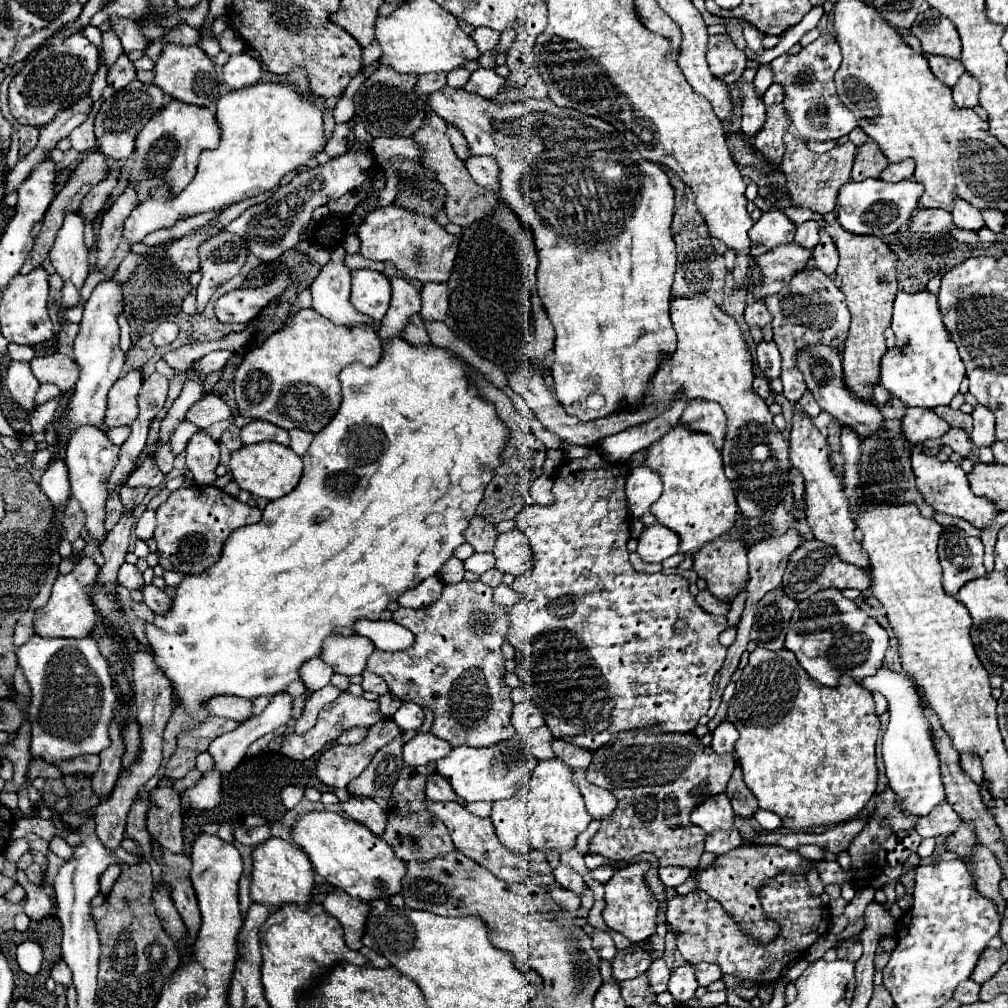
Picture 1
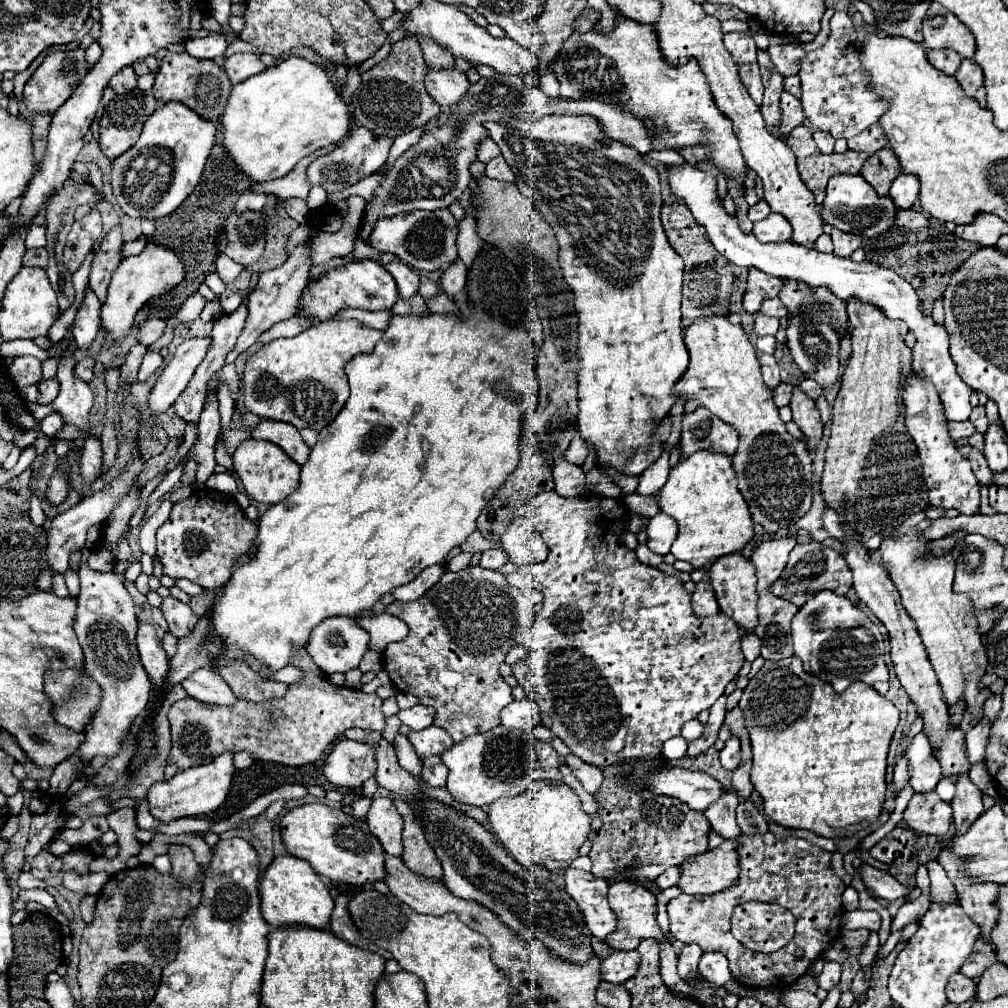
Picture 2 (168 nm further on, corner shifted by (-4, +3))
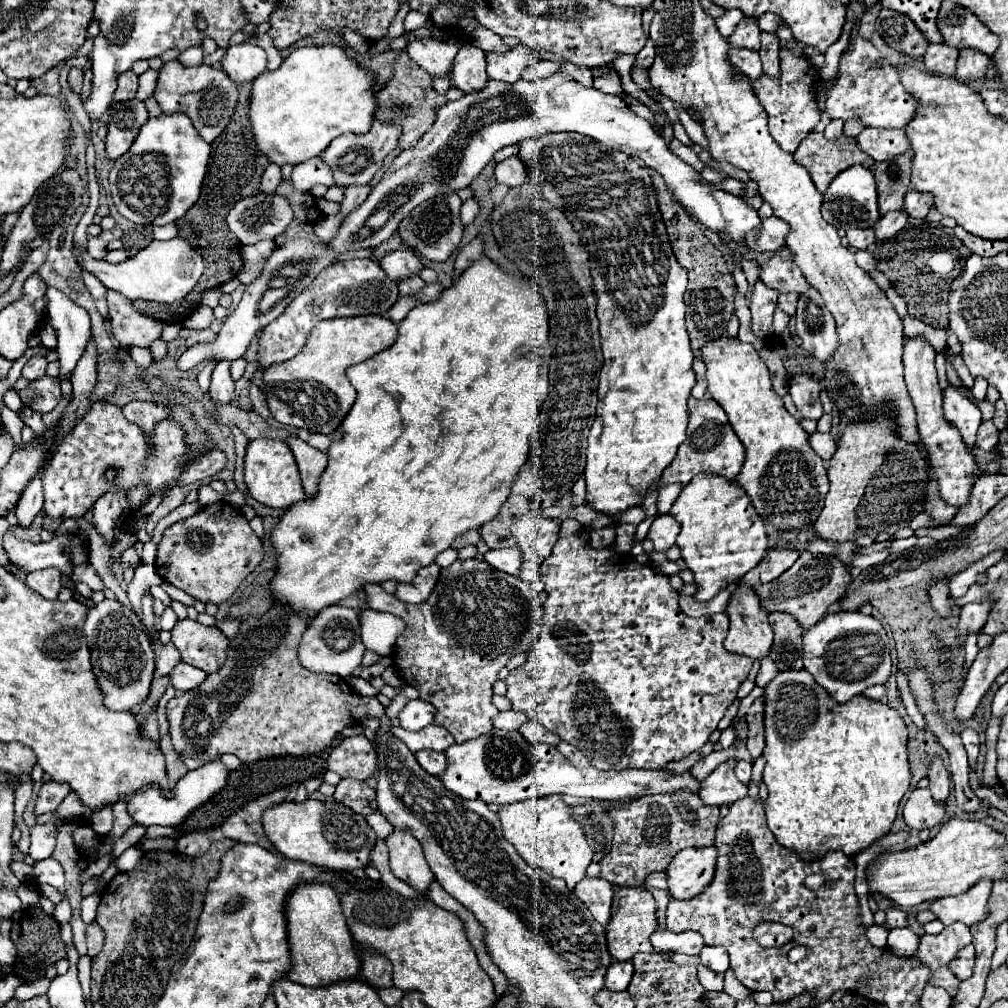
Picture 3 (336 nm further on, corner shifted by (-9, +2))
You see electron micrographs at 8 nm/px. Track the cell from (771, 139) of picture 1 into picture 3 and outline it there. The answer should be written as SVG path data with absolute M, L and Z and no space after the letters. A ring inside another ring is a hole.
M763 32L761 34L761 62L763 62L763 72L767 76L779 76L779 36Z

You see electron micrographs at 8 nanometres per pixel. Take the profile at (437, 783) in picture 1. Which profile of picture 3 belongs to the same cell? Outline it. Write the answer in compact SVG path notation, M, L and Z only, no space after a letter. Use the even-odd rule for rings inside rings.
M423 750L423 752L417 752L415 756L417 756L417 762L421 764L421 768L427 770L429 774L433 774L433 776L439 776L447 766L447 760L445 760L443 752Z

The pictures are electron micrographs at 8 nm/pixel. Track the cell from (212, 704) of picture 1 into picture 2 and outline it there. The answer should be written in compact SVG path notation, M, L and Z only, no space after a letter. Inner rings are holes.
M198 669L190 677L182 681L184 689L190 697L202 701L202 703L214 703L230 707L238 701L238 697L230 691L230 685L224 683L222 677L214 675L210 669Z

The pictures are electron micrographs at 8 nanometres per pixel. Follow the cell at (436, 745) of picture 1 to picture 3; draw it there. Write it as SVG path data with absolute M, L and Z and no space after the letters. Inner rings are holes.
M429 724L427 728L423 728L419 732L409 732L409 730L403 730L401 726L393 726L391 732L399 740L403 740L409 746L411 752L419 752L419 750L437 750L437 752L443 752L451 744L455 744L453 736L445 728L439 728L437 724Z

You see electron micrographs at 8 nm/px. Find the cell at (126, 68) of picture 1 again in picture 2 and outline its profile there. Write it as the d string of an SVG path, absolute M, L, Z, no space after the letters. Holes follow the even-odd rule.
M126 65L126 67L122 67L122 71L118 71L118 75L114 75L114 79L110 79L108 85L116 93L126 93L136 85L136 79L138 79L138 75L134 73L132 65Z

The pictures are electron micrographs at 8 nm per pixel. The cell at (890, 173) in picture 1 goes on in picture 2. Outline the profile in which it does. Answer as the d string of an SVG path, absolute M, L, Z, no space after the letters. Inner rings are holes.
M900 173L898 179L894 179L894 183L890 185L890 197L900 209L910 209L918 199L918 189L920 189L920 181L916 175Z

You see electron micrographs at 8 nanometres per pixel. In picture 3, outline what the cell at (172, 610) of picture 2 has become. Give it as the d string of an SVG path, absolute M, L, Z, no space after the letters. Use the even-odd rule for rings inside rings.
M181 620L171 630L171 640L181 652L181 660L205 670L215 672L225 662L227 636L219 628L207 628L195 620Z

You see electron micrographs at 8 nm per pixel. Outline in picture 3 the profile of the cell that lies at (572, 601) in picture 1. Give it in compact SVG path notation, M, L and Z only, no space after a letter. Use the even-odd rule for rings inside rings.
M581 532L573 536L559 538L551 556L543 562L543 582L547 590L547 600L543 604L545 614L541 618L541 632L533 644L533 652L527 654L527 662L513 670L507 676L507 698L511 700L511 710L527 714L531 722L539 722L543 728L549 732L557 734L561 740L573 744L591 760L591 766L601 768L601 770L625 770L625 768L645 768L645 770L657 770L663 768L667 762L673 760L683 760L691 752L699 750L711 736L711 732L717 728L719 720L725 716L727 708L735 702L737 698L737 688L741 686L743 680L747 680L747 674L751 670L753 660L747 656L735 656L729 654L723 648L723 640L727 636L729 628L729 618L727 614L711 614L700 618L689 618L687 614L681 612L679 608L679 592L671 588L669 578L655 572L651 566L641 566L635 562L631 554L619 554L611 550L593 550L591 546L583 544Z

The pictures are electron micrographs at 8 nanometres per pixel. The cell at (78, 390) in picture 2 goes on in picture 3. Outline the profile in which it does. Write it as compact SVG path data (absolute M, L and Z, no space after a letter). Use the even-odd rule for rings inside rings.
M47 286L47 324L53 326L57 334L57 352L61 364L61 378L69 378L77 360L85 352L85 346L91 338L89 314L71 302L61 290Z

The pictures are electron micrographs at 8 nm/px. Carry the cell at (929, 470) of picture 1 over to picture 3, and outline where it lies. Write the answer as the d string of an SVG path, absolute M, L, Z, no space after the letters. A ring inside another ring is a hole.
M907 338L905 340L905 350L903 350L903 366L905 366L905 382L909 396L915 404L917 410L917 424L919 424L919 434L923 440L925 452L929 452L929 462L931 468L935 470L939 478L939 488L941 488L941 498L947 500L951 506L965 506L971 496L971 472L975 466L975 460L971 458L971 452L959 438L959 432L947 424L943 416L943 396L937 384L937 370L935 370L935 350L925 338Z

